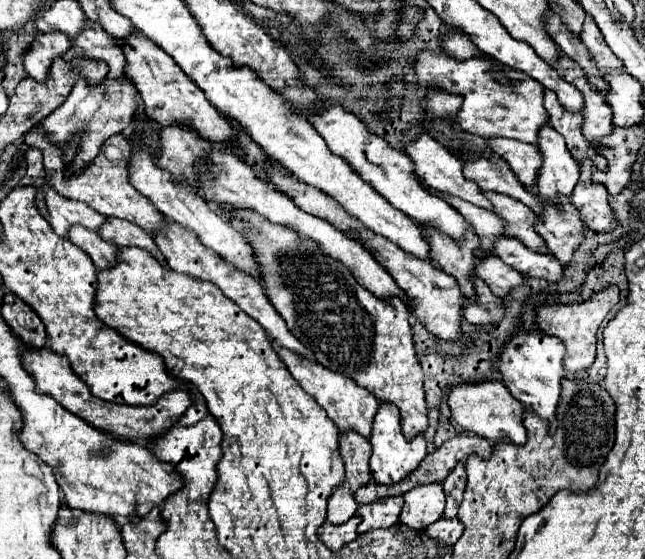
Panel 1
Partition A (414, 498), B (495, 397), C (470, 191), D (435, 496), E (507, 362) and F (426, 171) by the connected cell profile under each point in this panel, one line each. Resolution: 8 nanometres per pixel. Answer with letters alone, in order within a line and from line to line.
A D
B
C F
E

